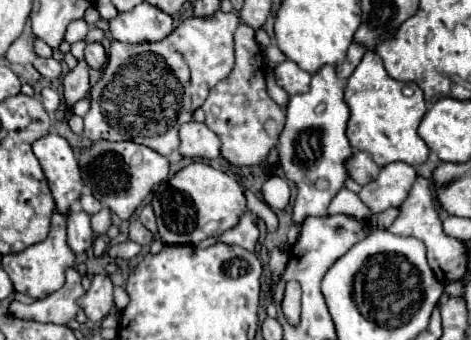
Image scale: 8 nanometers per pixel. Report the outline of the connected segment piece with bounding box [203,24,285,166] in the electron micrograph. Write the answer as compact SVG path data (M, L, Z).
M239 24L235 32L235 68L233 72L217 82L203 110L207 114L205 124L221 138L221 156L235 166L259 166L267 160L271 148L275 148L279 134L285 124L285 108L271 100L265 88L265 64L263 50L255 40L255 30L247 24Z

